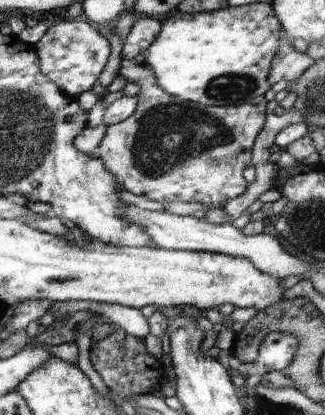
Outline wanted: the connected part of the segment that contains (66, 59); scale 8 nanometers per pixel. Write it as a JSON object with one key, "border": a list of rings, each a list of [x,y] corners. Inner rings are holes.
{"border":[[[85,19],[62,21],[46,30],[44,36],[35,42],[34,49],[40,60],[40,72],[55,82],[66,94],[77,97],[86,91],[92,91],[98,77],[104,72],[104,67],[110,56],[110,43],[98,32],[93,23]]]}

